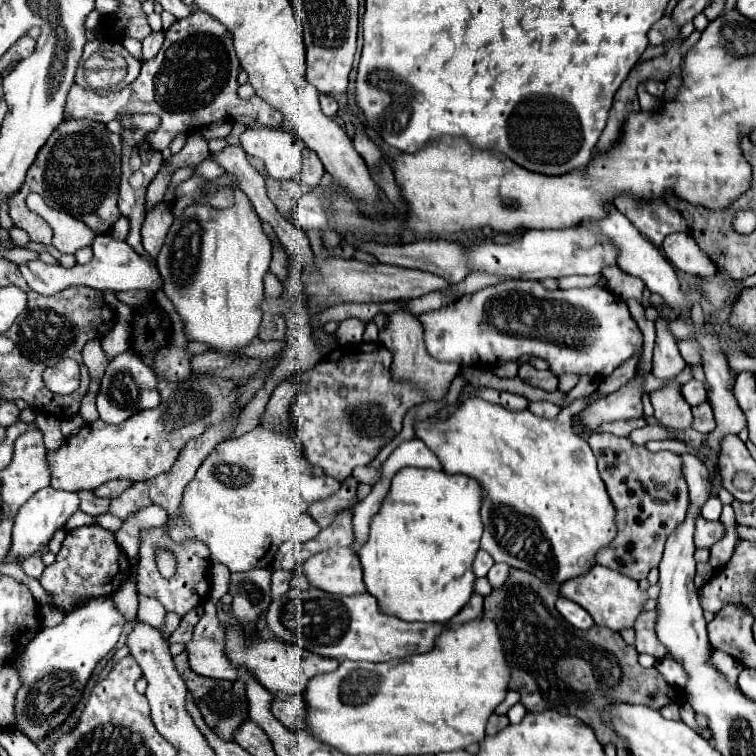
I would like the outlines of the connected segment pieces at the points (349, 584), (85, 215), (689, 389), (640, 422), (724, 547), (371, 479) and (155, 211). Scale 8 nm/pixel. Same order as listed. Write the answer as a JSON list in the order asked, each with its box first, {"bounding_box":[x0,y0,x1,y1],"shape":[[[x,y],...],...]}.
[{"bounding_box":[301,547,367,595],"shape":[[[333,547],[317,553],[301,563],[301,573],[317,589],[337,595],[359,595],[367,587],[363,583],[359,557],[351,547]]]},{"bounding_box":[9,119,121,243],"shape":[[[65,119],[63,123],[59,123],[55,133],[47,139],[43,149],[39,149],[31,169],[27,171],[23,189],[19,189],[19,193],[15,193],[15,197],[11,197],[9,201],[9,215],[13,225],[27,231],[31,241],[51,243],[53,233],[49,223],[25,205],[27,195],[35,191],[45,199],[49,207],[85,221],[97,235],[109,233],[113,223],[121,217],[117,209],[119,161],[121,161],[121,145],[115,147],[109,141],[109,131],[105,129],[103,123],[87,121],[87,119],[83,121]]]},{"bounding_box":[681,379,707,405],"shape":[[[691,379],[689,383],[685,383],[685,385],[681,387],[681,393],[683,393],[683,397],[687,399],[689,405],[699,405],[699,403],[707,401],[705,385],[703,385],[701,381],[697,381],[697,379]]]},{"bounding_box":[595,419,647,435],"shape":[[[625,419],[625,421],[611,421],[611,423],[603,423],[599,425],[595,431],[607,431],[607,433],[613,433],[613,435],[629,435],[633,429],[637,427],[643,427],[647,425],[645,419]]]},{"bounding_box":[709,505,739,570],"shape":[[[725,505],[725,507],[723,507],[721,523],[723,523],[723,527],[725,527],[725,535],[710,548],[709,564],[714,570],[718,570],[726,565],[739,541],[737,523],[735,523],[731,505]]]},{"bounding_box":[353,465,379,485],"shape":[[[365,465],[365,467],[359,467],[359,469],[353,469],[353,477],[359,481],[359,483],[367,483],[367,485],[373,485],[377,479],[379,479],[379,471],[371,465]]]},{"bounding_box":[141,201,173,257],"shape":[[[161,201],[157,203],[149,213],[147,213],[147,219],[143,223],[143,229],[141,229],[141,237],[143,237],[143,247],[145,251],[155,257],[163,245],[163,239],[169,231],[173,223],[173,215],[169,211],[169,207]]]}]

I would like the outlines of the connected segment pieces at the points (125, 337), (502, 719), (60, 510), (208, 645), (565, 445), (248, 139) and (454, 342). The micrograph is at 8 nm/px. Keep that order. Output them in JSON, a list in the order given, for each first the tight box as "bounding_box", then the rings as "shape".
[{"bounding_box":[101,291,133,357],"shape":[[[104,291],[103,297],[117,312],[117,325],[107,333],[107,337],[101,339],[101,343],[103,343],[105,353],[109,357],[115,357],[129,349],[129,343],[131,343],[131,317],[129,315],[133,315],[133,311],[121,303],[113,291]]]},{"bounding_box":[487,713,509,735],"shape":[[[493,713],[493,715],[489,717],[489,721],[487,721],[487,733],[489,733],[489,735],[495,735],[497,731],[501,731],[501,729],[507,727],[507,725],[509,725],[509,719],[507,719],[505,715],[495,715],[495,713]]]},{"bounding_box":[5,487,79,563],"shape":[[[45,487],[39,489],[25,505],[21,505],[17,517],[15,517],[15,525],[13,525],[13,541],[11,541],[11,549],[5,555],[5,563],[21,563],[27,557],[35,555],[35,553],[43,553],[49,545],[49,539],[53,537],[53,533],[57,529],[61,529],[65,525],[65,521],[79,509],[79,497],[77,493],[69,493],[69,491],[57,491],[53,487]]]},{"bounding_box":[185,563,239,681],"shape":[[[213,563],[211,565],[211,581],[213,581],[213,587],[211,587],[211,593],[207,597],[207,601],[203,603],[203,617],[199,619],[199,623],[195,625],[193,629],[193,637],[191,641],[185,645],[185,651],[189,655],[189,665],[191,669],[197,673],[197,675],[203,675],[203,677],[211,677],[211,679],[229,679],[229,681],[235,681],[239,675],[237,675],[237,669],[229,663],[229,659],[225,657],[225,629],[219,625],[217,621],[217,615],[215,615],[215,607],[221,599],[223,593],[227,593],[229,589],[229,569],[225,565],[219,565],[219,563]]]},{"bounding_box":[413,397,615,583],"shape":[[[467,397],[465,401],[461,401],[453,413],[445,419],[437,419],[437,417],[427,417],[427,419],[417,419],[413,423],[415,427],[415,435],[419,439],[425,441],[425,445],[439,457],[441,461],[441,467],[445,473],[461,473],[461,475],[467,475],[467,477],[473,477],[485,497],[483,497],[483,505],[481,505],[481,521],[483,521],[483,537],[481,537],[481,549],[485,549],[487,553],[493,555],[495,561],[503,561],[507,563],[509,567],[517,567],[517,569],[523,569],[523,571],[529,571],[533,575],[537,575],[541,581],[547,581],[547,583],[563,583],[567,579],[573,579],[581,573],[585,573],[593,563],[595,563],[595,553],[609,545],[611,539],[615,537],[615,509],[611,505],[611,499],[607,495],[607,489],[605,489],[605,483],[601,481],[599,473],[597,473],[597,465],[595,465],[595,455],[591,451],[591,447],[587,445],[587,441],[573,429],[573,413],[579,413],[583,411],[583,399],[577,399],[571,407],[565,407],[561,409],[561,413],[555,417],[555,419],[543,419],[543,417],[537,417],[533,415],[529,409],[523,409],[523,411],[511,411],[511,409],[505,409],[503,405],[495,405],[495,403],[487,403],[483,399],[477,399],[477,397]]]},{"bounding_box":[241,127,303,179],"shape":[[[249,127],[241,135],[241,147],[247,155],[263,161],[271,179],[295,179],[301,171],[303,143],[293,133],[269,127]]]},{"bounding_box":[419,281,643,375],"shape":[[[501,281],[473,295],[461,297],[457,303],[439,311],[419,315],[425,327],[427,351],[439,361],[455,361],[459,365],[483,365],[493,367],[501,361],[517,361],[519,357],[541,357],[549,361],[549,369],[555,375],[579,373],[579,375],[609,375],[617,365],[629,359],[643,345],[643,335],[631,317],[627,303],[609,289],[587,287],[587,289],[563,289],[549,291],[539,281]]]}]

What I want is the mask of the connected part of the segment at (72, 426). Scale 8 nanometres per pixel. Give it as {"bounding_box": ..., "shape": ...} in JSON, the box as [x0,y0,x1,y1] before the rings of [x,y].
{"bounding_box":[61,415,83,437],"shape":[[[75,415],[75,417],[61,423],[61,431],[65,437],[69,437],[69,435],[75,435],[81,429],[81,425],[83,425],[83,419],[79,415]]]}

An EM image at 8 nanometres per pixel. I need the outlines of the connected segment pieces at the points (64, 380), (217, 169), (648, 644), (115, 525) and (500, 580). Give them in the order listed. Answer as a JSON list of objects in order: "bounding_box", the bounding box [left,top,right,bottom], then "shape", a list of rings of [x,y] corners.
[{"bounding_box":[43,359,79,395],"shape":[[[63,359],[55,367],[49,367],[43,373],[43,381],[47,389],[59,393],[59,395],[69,395],[79,387],[79,365],[77,361]]]},{"bounding_box":[197,159,225,179],"shape":[[[205,159],[201,165],[199,165],[199,169],[197,169],[197,173],[201,173],[201,177],[209,177],[209,179],[217,179],[217,177],[221,177],[223,173],[225,173],[225,169],[215,161],[215,159]]]},{"bounding_box":[635,611,667,659],"shape":[[[645,611],[635,621],[635,647],[639,653],[653,655],[655,659],[663,659],[667,655],[667,649],[659,643],[655,635],[655,611]]]},{"bounding_box":[96,513,122,534],"shape":[[[105,513],[103,515],[96,516],[97,522],[103,528],[111,531],[115,534],[121,527],[122,521],[109,513]]]},{"bounding_box":[487,563,509,587],"shape":[[[495,563],[495,565],[489,569],[487,579],[489,579],[489,583],[491,583],[493,587],[501,587],[501,585],[505,583],[505,579],[507,579],[507,573],[509,573],[509,567],[507,567],[507,565]]]}]

